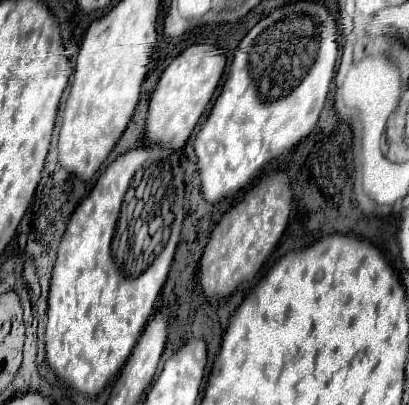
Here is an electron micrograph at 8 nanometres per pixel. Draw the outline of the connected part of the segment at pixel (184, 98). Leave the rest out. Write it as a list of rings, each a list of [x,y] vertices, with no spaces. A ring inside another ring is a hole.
[[[188,47],[184,49],[162,73],[152,97],[150,97],[150,109],[146,119],[146,135],[150,143],[166,145],[172,149],[182,149],[194,131],[196,123],[200,121],[206,105],[210,103],[220,77],[224,73],[226,57],[224,55],[212,55],[200,47]]]

